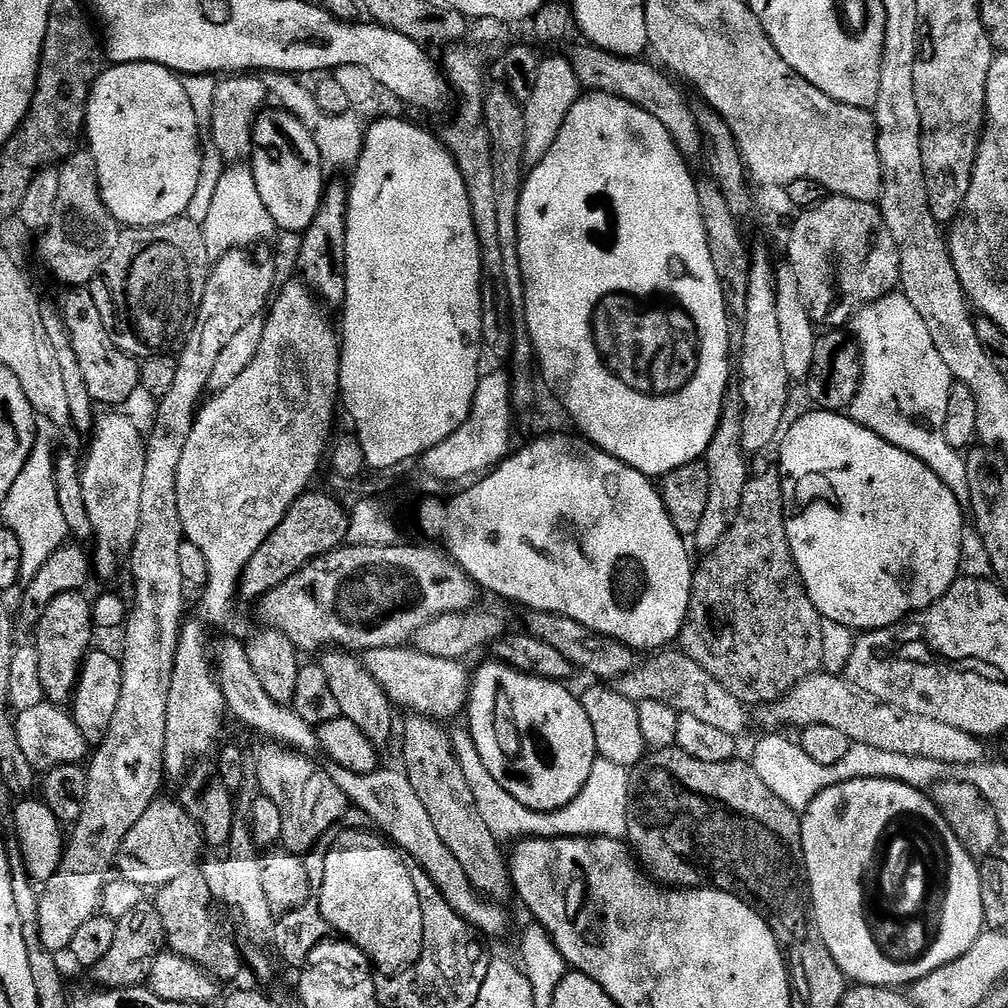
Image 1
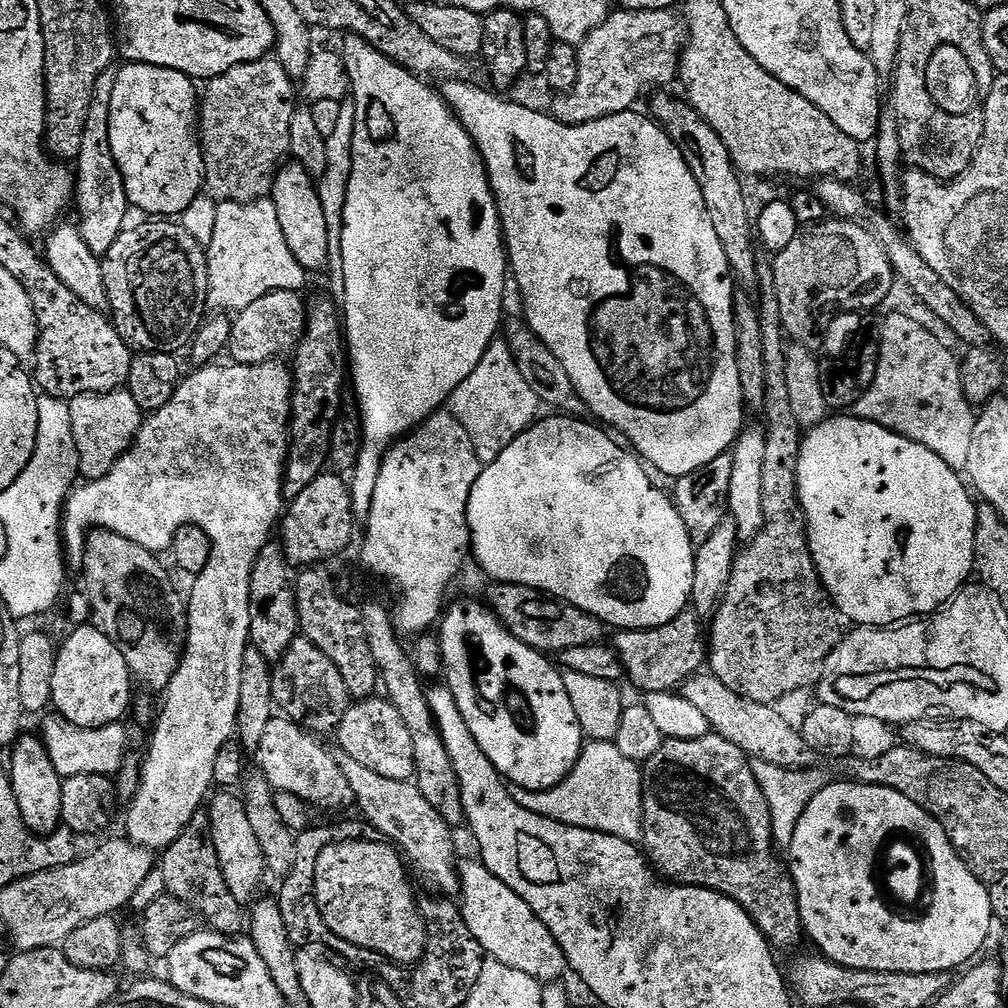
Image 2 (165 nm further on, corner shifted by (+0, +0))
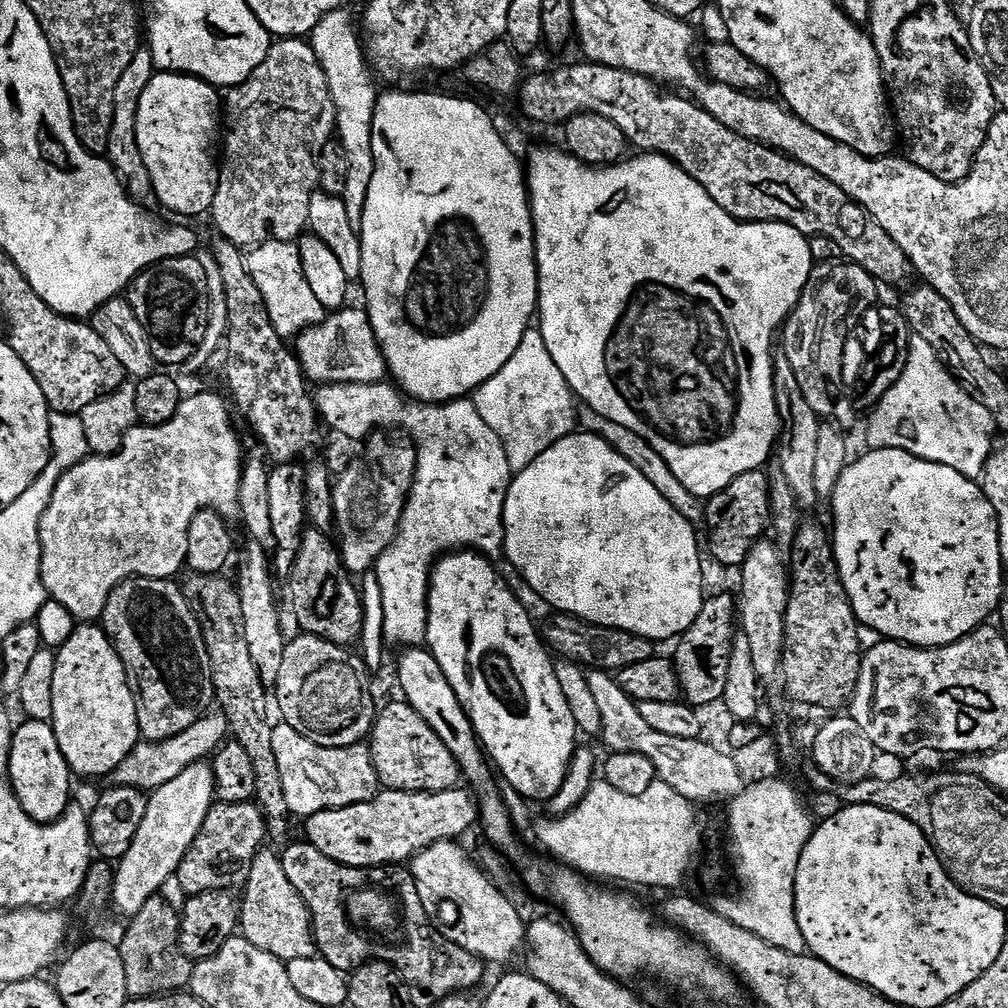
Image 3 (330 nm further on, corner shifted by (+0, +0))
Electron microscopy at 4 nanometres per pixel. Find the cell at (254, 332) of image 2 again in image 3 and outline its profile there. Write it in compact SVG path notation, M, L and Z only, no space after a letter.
M345 306L331 314L325 315L321 324L313 324L311 328L301 332L294 340L294 355L300 364L300 371L313 385L325 384L371 384L379 385L386 376L384 356L380 353L380 344L372 330L372 323L368 320L368 313L363 307L351 308Z

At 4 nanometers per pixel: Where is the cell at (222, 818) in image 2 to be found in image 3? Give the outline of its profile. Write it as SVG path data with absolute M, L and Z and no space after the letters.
M262 850L250 866L248 881L242 885L244 900L238 904L238 928L245 940L249 940L258 950L274 954L274 958L285 962L294 958L310 958L317 955L316 939L312 936L312 919L302 894L290 886L286 870L274 851Z

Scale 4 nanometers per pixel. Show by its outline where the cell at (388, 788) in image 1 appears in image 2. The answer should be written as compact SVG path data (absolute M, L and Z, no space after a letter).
M478 860L474 862L464 861L459 865L460 873L460 899L462 898L462 910L460 909L461 921L470 930L471 936L482 946L487 957L502 962L504 966L517 970L518 973L526 974L527 977L534 978L541 985L549 985L562 980L562 976L568 972L568 960L562 953L562 948L548 931L545 924L537 918L537 915L530 910L530 906L510 890L501 879L490 874L485 865Z

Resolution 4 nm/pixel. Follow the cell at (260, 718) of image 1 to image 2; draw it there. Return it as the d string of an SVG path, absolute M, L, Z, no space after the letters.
M344 756L341 761L339 761L338 767L342 773L343 783L346 785L346 788L346 783L348 783L348 788L350 791L352 791L352 796L354 799L356 799L356 804L358 807L360 807L361 814L364 815L365 818L368 819L369 822L372 823L373 826L376 827L382 835L385 836L385 838L383 837L383 839L387 841L389 845L395 846L397 849L399 849L399 851L402 853L403 859L407 861L407 863L411 865L412 868L413 866L416 867L417 874L420 875L421 878L424 879L425 882L433 888L434 891L445 892L446 895L454 895L455 897L457 893L461 891L461 885L460 873L458 871L458 859L456 860L456 844L454 841L452 841L452 833L454 833L453 829L450 827L450 825L447 824L446 821L441 819L441 817L439 816L439 812L436 811L430 803L426 802L426 798L424 798L423 794L420 793L417 785L412 782L400 783L394 782L393 780L390 780L388 778L382 778L381 776L374 774L372 770L366 770L366 766L358 766L358 762L354 762L354 758L350 758L349 756Z

